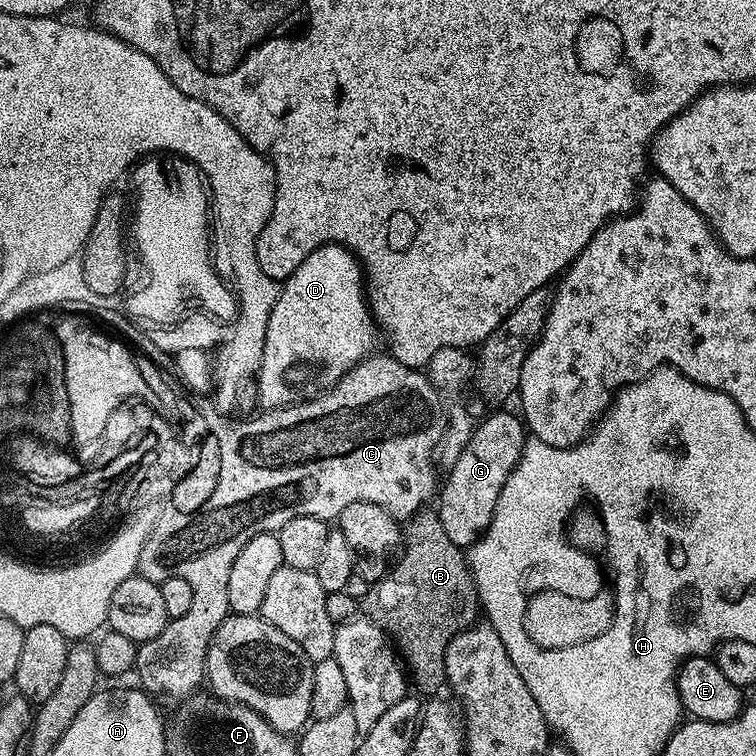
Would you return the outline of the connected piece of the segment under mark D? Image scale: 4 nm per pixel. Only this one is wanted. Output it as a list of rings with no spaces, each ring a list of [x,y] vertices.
[[[324,244],[291,271],[288,281],[280,284],[278,302],[274,302],[274,310],[270,310],[266,346],[262,346],[262,362],[254,377],[256,400],[264,410],[300,404],[328,391],[354,365],[377,351],[378,325],[368,308],[360,261],[349,248],[343,248],[340,244]]]

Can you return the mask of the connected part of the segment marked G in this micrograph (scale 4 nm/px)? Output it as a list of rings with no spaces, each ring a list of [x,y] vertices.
[[[504,410],[493,411],[496,412],[493,416],[485,415],[477,423],[470,442],[466,442],[462,454],[458,454],[458,462],[447,469],[448,477],[445,480],[443,477],[438,492],[438,515],[442,530],[446,530],[450,542],[461,546],[471,546],[488,528],[494,506],[498,502],[498,494],[502,494],[502,486],[506,486],[506,478],[510,478],[526,443],[526,425],[523,419],[515,411],[500,411]]]

